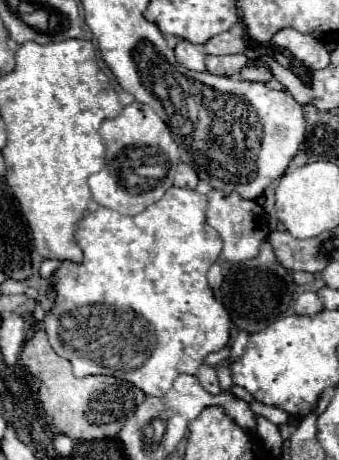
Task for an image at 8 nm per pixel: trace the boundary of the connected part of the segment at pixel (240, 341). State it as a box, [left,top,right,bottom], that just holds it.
[228,331,248,363]

